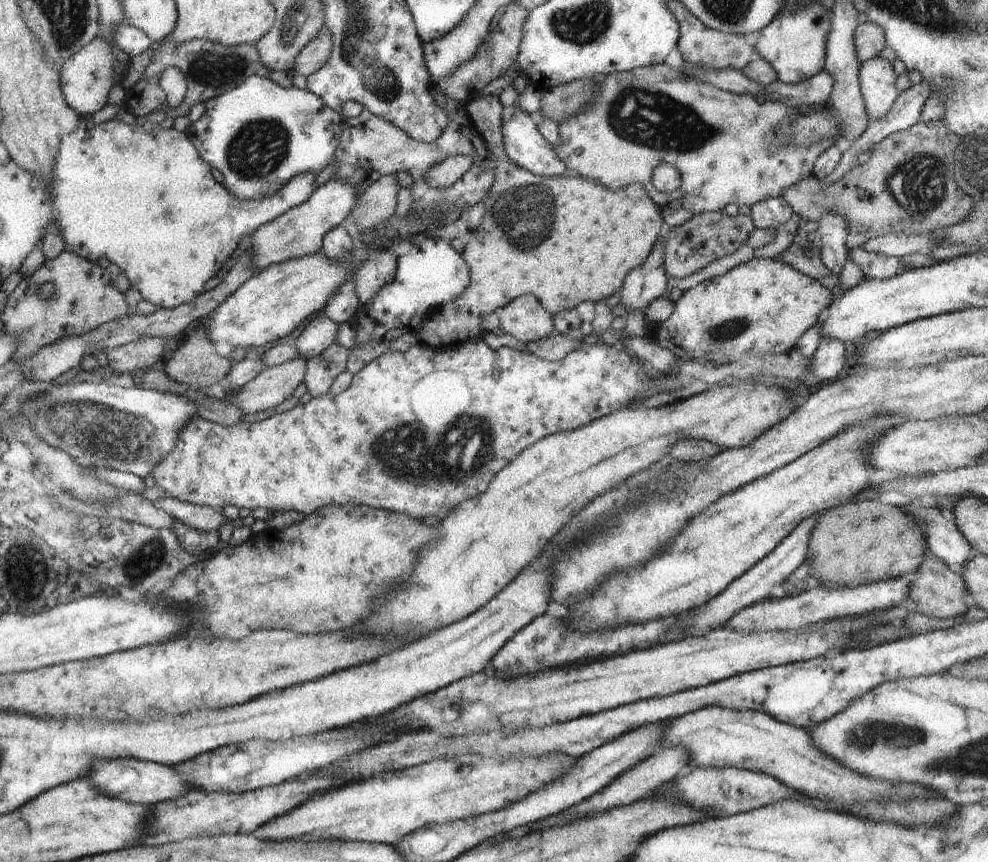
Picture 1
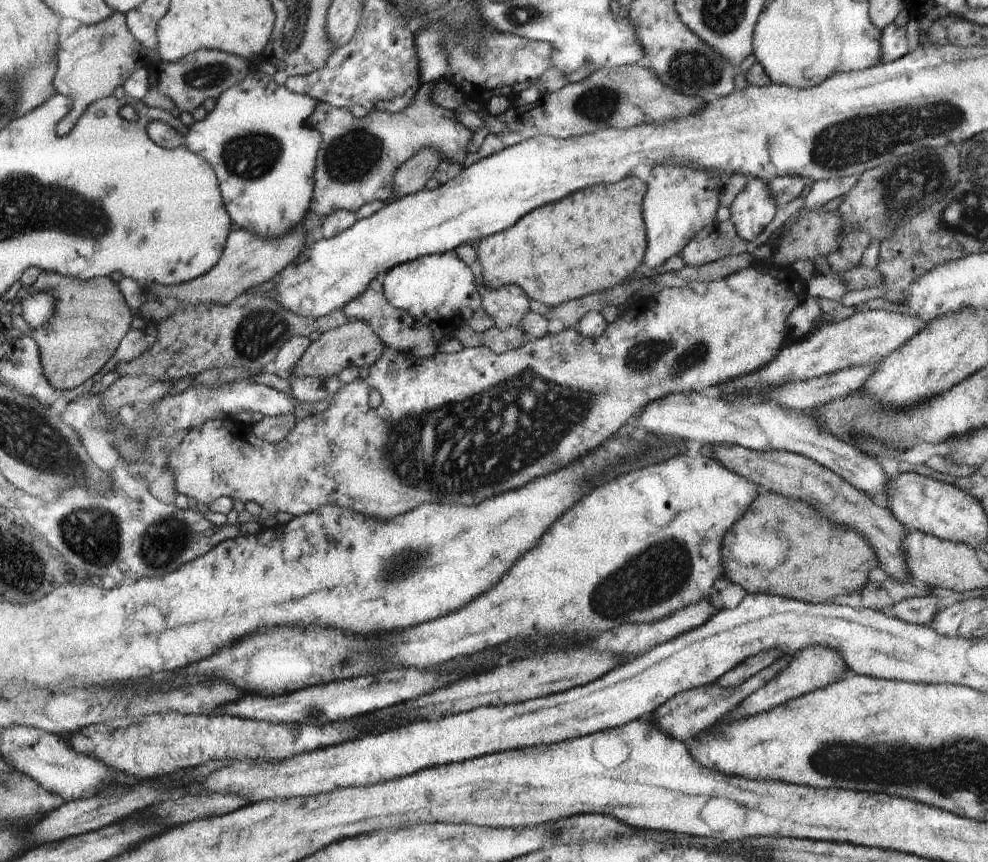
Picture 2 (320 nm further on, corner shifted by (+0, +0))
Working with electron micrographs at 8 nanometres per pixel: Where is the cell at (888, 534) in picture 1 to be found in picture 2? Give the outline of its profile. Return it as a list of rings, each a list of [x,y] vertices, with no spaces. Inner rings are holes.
[[[759,494],[746,513],[726,532],[722,540],[722,566],[726,578],[738,584],[747,594],[763,593],[806,603],[826,603],[835,596],[843,598],[861,592],[869,583],[870,570],[878,568],[880,560],[864,536],[850,526],[834,524],[808,502],[776,494]]]

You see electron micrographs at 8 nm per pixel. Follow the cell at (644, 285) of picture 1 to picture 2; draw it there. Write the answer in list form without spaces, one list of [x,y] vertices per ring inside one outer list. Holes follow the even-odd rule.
[[[671,165],[654,166],[646,178],[647,192],[642,202],[645,221],[647,248],[643,262],[651,269],[658,268],[674,255],[680,255],[682,248],[716,219],[722,184],[718,178],[700,172]]]

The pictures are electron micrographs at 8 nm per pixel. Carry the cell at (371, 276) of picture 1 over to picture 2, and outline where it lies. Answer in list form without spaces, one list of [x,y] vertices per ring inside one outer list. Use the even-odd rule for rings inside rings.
[[[381,277],[372,280],[361,296],[348,302],[341,310],[348,318],[348,321],[362,320],[366,322],[384,347],[392,348],[396,352],[412,354],[417,358],[429,358],[438,353],[435,344],[436,334],[422,326],[422,324],[415,323],[412,316],[408,315],[408,312],[400,311],[390,304],[386,296],[384,296]]]

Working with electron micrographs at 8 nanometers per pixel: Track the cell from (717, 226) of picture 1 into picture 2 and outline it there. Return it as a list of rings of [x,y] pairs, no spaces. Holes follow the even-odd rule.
[[[731,220],[712,224],[696,232],[696,236],[682,248],[680,257],[685,265],[701,266],[734,254],[747,253],[750,246],[742,241]]]

